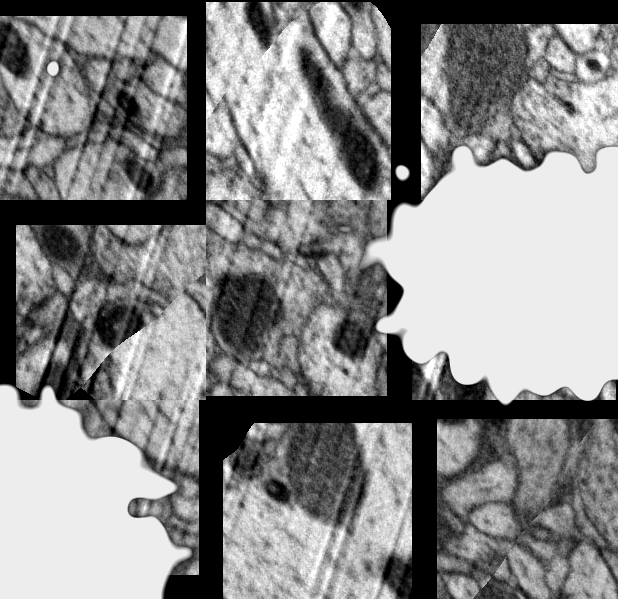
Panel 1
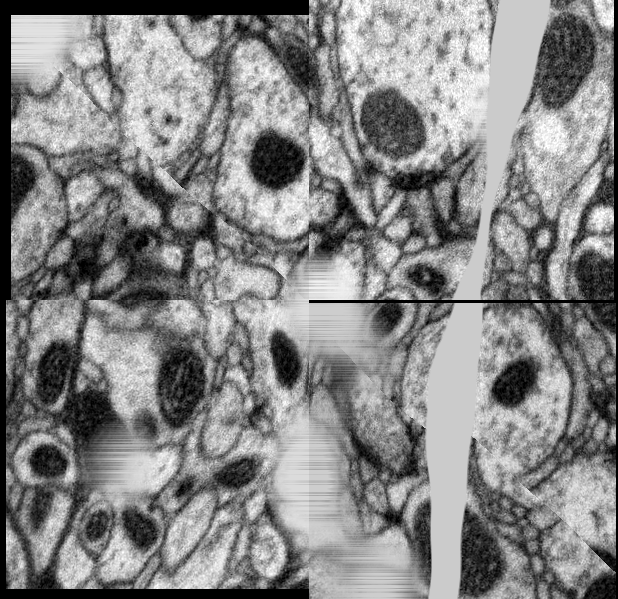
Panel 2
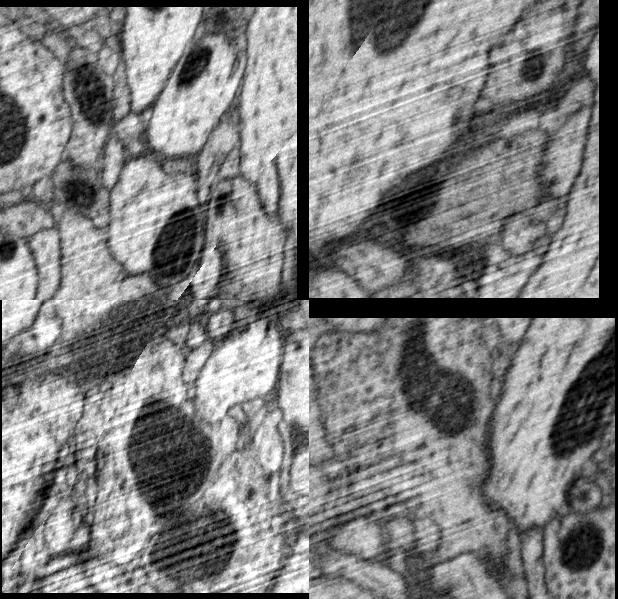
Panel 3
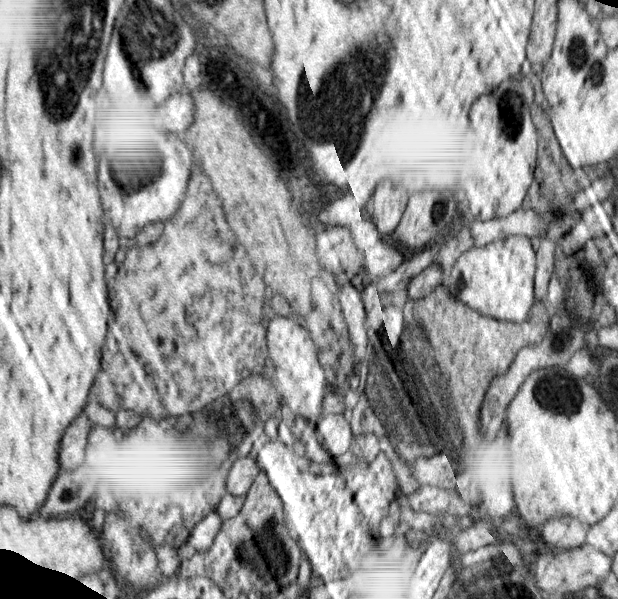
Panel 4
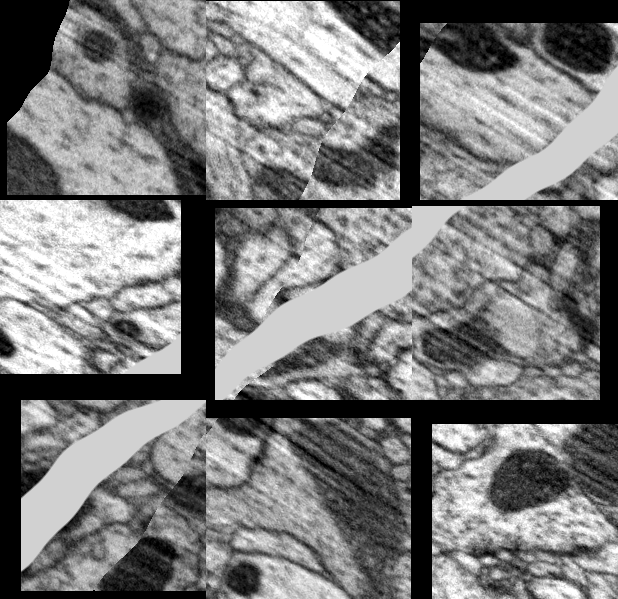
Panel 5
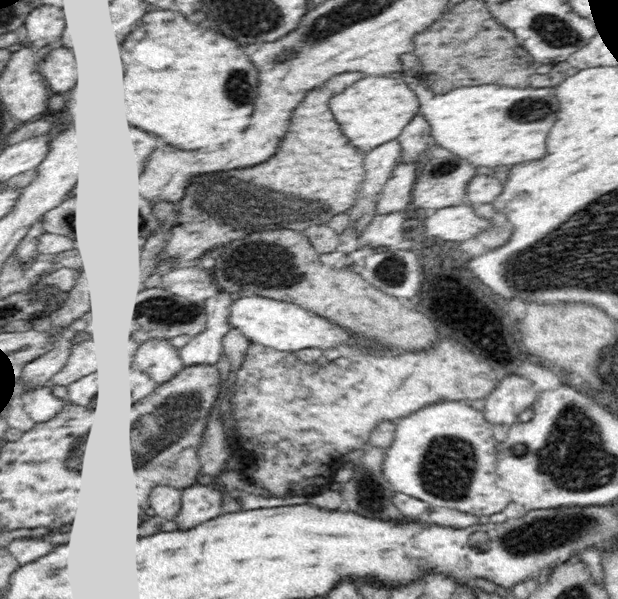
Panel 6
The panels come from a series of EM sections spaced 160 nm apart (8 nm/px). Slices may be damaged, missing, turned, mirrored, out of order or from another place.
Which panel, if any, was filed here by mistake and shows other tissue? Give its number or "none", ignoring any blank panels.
2

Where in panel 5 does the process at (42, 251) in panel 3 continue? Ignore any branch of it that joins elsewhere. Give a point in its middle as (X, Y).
(247, 539)

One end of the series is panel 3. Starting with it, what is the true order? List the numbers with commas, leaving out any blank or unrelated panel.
3, 5, 1, 4, 6

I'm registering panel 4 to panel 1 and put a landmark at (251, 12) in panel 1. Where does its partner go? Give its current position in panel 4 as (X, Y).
(3, 95)

